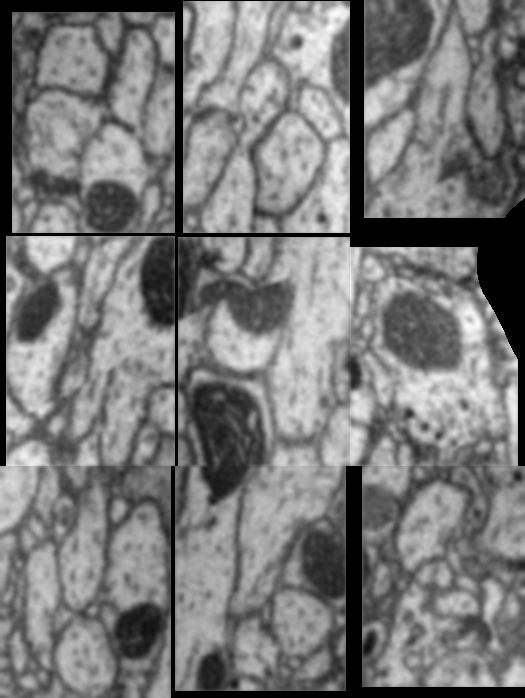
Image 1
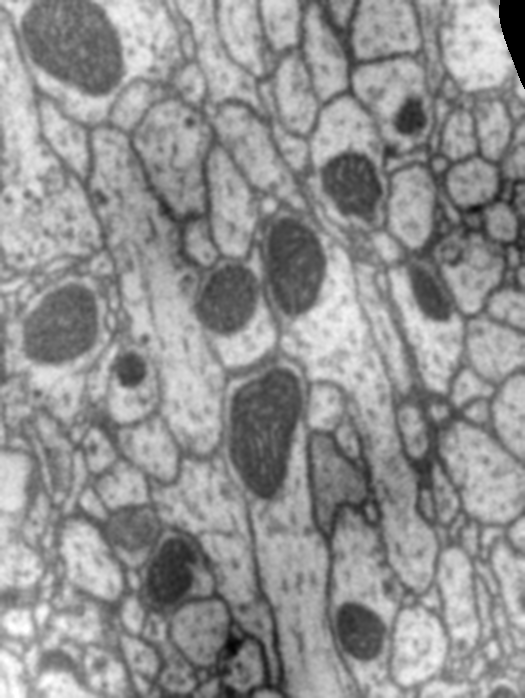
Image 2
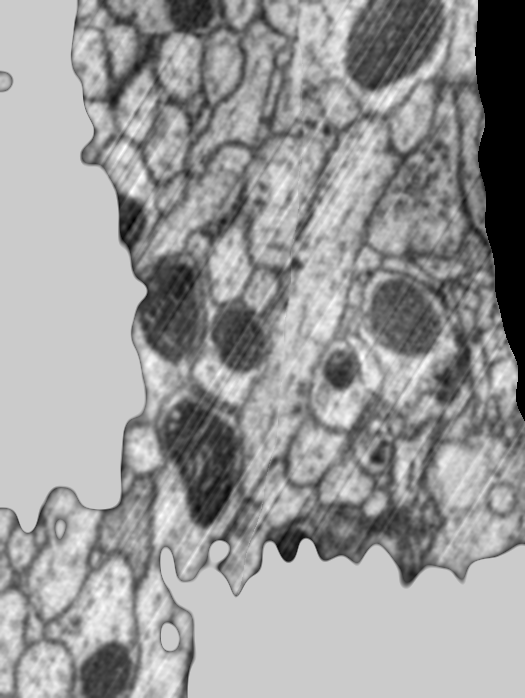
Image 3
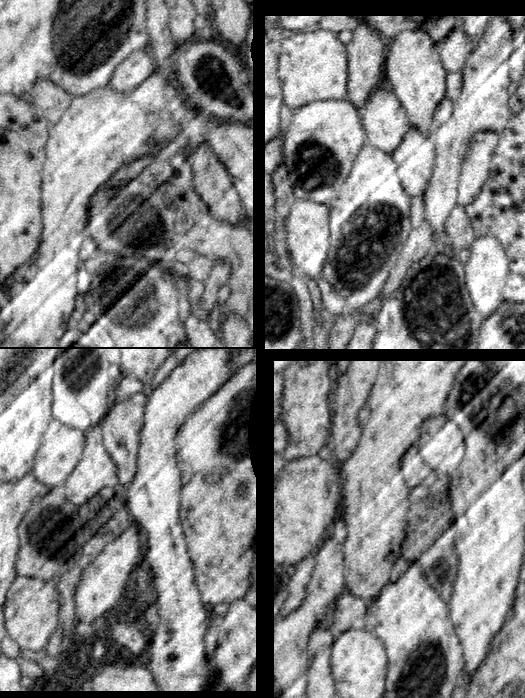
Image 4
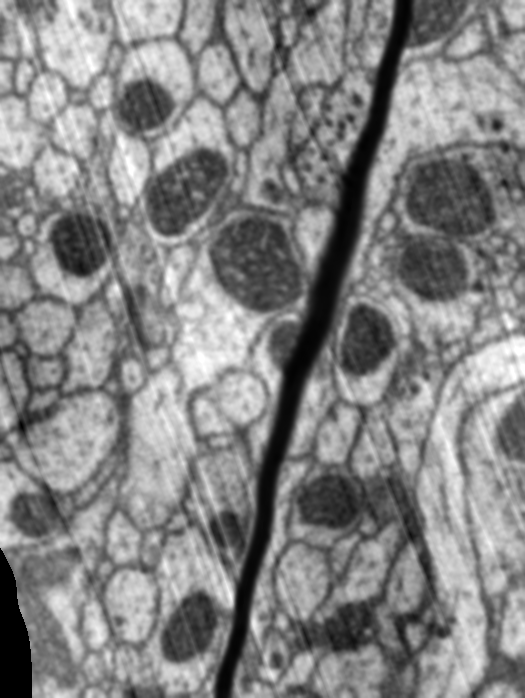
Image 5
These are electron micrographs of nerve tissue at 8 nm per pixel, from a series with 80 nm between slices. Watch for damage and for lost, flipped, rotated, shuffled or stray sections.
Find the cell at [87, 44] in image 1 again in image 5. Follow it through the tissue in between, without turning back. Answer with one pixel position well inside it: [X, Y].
[149, 5]

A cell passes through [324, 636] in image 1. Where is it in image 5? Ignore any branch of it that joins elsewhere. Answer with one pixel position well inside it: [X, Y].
[303, 577]

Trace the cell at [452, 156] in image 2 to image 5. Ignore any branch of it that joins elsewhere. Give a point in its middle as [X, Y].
[73, 132]

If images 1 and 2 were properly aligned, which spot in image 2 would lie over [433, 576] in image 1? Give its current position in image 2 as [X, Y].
[78, 600]

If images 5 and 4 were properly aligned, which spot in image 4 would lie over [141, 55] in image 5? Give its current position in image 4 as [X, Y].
[307, 120]

